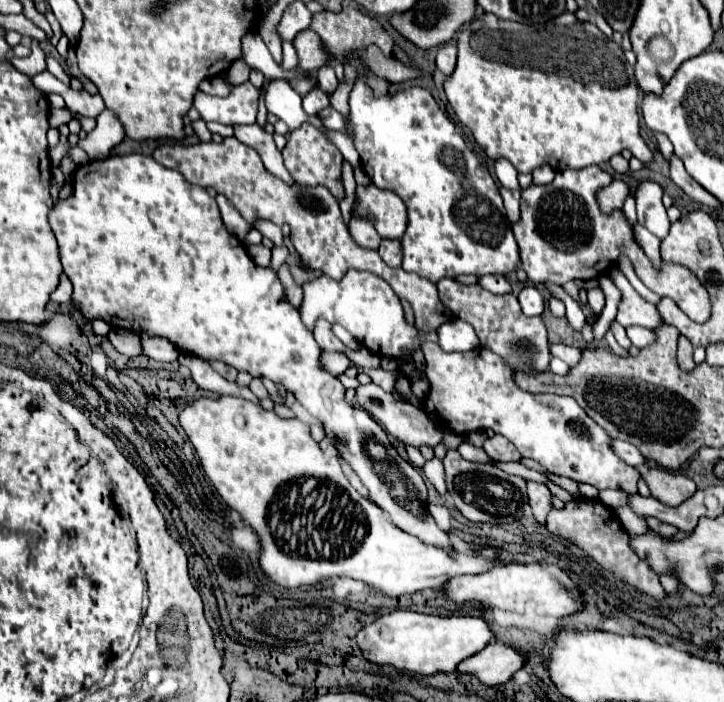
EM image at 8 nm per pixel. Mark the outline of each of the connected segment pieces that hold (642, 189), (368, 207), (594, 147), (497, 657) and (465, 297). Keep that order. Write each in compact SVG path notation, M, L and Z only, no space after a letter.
M649 179L639 183L637 195L635 195L639 225L647 227L659 239L663 239L669 233L669 225L671 225L667 211L661 203L661 197L663 197L663 189L659 183Z
M369 183L367 187L357 187L357 199L359 199L359 203L355 205L353 211L361 211L367 217L371 217L373 225L381 237L385 237L385 239L401 239L403 237L403 233L407 229L407 207L397 193L379 189L373 183Z
M485 13L481 19L473 19L459 33L457 49L457 67L455 67L453 75L445 81L445 95L451 103L451 107L455 109L459 121L473 131L475 141L481 145L481 149L487 153L489 159L495 161L499 157L507 157L519 173L531 173L533 169L537 169L541 165L549 165L555 171L563 171L563 169L581 169L587 165L601 165L601 163L609 161L613 155L621 153L623 149L629 149L641 163L645 163L645 165L653 163L653 151L647 147L645 139L639 133L639 115L637 115L639 91L637 91L633 67L627 63L623 49L615 41L605 37L597 29L597 25L577 21L577 17L573 13L563 13L561 15L561 31L559 31L559 23L555 23L555 21L549 21L549 23L537 27L537 25L525 25L525 23L515 23L515 21L503 21L491 13Z
M491 641L483 651L463 661L457 671L471 673L479 677L485 685L499 685L507 683L525 663L527 657L517 649L499 641Z
M441 279L436 286L439 289L441 301L453 311L453 315L473 325L481 341L481 347L501 355L511 365L513 371L543 373L549 369L551 353L549 353L549 341L547 341L543 319L523 315L515 295L493 295L481 285L463 285L457 279Z

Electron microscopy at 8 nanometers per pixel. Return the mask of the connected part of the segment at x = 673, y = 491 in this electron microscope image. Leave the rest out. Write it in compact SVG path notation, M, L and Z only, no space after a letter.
M649 469L643 479L647 481L651 495L665 505L677 507L691 497L691 479L685 475L673 475L665 469Z

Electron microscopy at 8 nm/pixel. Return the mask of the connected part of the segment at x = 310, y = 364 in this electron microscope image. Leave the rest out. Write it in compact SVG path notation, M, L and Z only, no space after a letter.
M131 153L131 155L119 155L119 157L107 157L107 159L99 159L99 161L89 161L89 163L83 163L77 167L75 171L75 181L73 181L73 193L67 197L67 199L59 199L57 203L53 203L51 211L49 211L49 223L51 223L51 229L59 241L59 249L61 249L61 263L63 263L63 271L65 275L69 277L69 281L73 283L73 295L71 295L71 303L73 307L87 319L87 321L93 321L93 319L101 319L105 323L109 323L111 327L121 327L121 329L127 329L135 335L151 335L151 337L165 337L169 339L181 353L189 353L189 355L195 355L199 359L217 359L217 361L223 361L231 367L235 367L237 371L247 371L251 377L267 377L271 379L273 383L279 383L285 387L285 391L293 393L293 397L315 417L323 423L323 429L325 429L325 435L327 439L337 447L339 451L339 457L343 461L349 463L349 467L355 471L355 475L361 479L361 483L367 487L369 491L369 499L373 503L377 503L383 511L387 511L393 519L393 523L415 535L417 539L421 539L423 543L429 543L429 545L435 545L435 547L443 547L443 549L451 549L449 545L449 539L447 535L437 527L437 523L433 521L433 517L427 513L427 487L423 483L423 477L421 473L409 463L405 461L403 457L399 457L399 453L395 451L395 447L389 443L389 437L387 433L383 431L383 427L365 411L365 409L359 409L359 407L353 407L345 401L345 387L341 385L341 381L331 375L329 371L325 371L325 367L321 365L321 351L319 351L319 345L317 341L313 339L313 333L303 325L301 317L299 317L299 309L293 307L287 299L285 299L285 289L277 277L277 273L273 269L263 269L259 265L255 265L255 261L247 255L247 247L235 237L231 235L223 221L221 221L221 213L219 213L219 207L217 207L217 201L213 197L207 195L207 191L203 187L197 187L197 185L187 185L187 181L183 181L183 177L173 171L173 169L167 169L163 165L159 165L153 157L145 157L145 155L137 155L137 153Z

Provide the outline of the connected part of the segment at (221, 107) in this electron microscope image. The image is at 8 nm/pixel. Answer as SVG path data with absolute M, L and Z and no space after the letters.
M247 81L233 87L225 99L197 91L193 107L201 113L203 121L217 121L223 125L251 125L257 117L259 89Z

